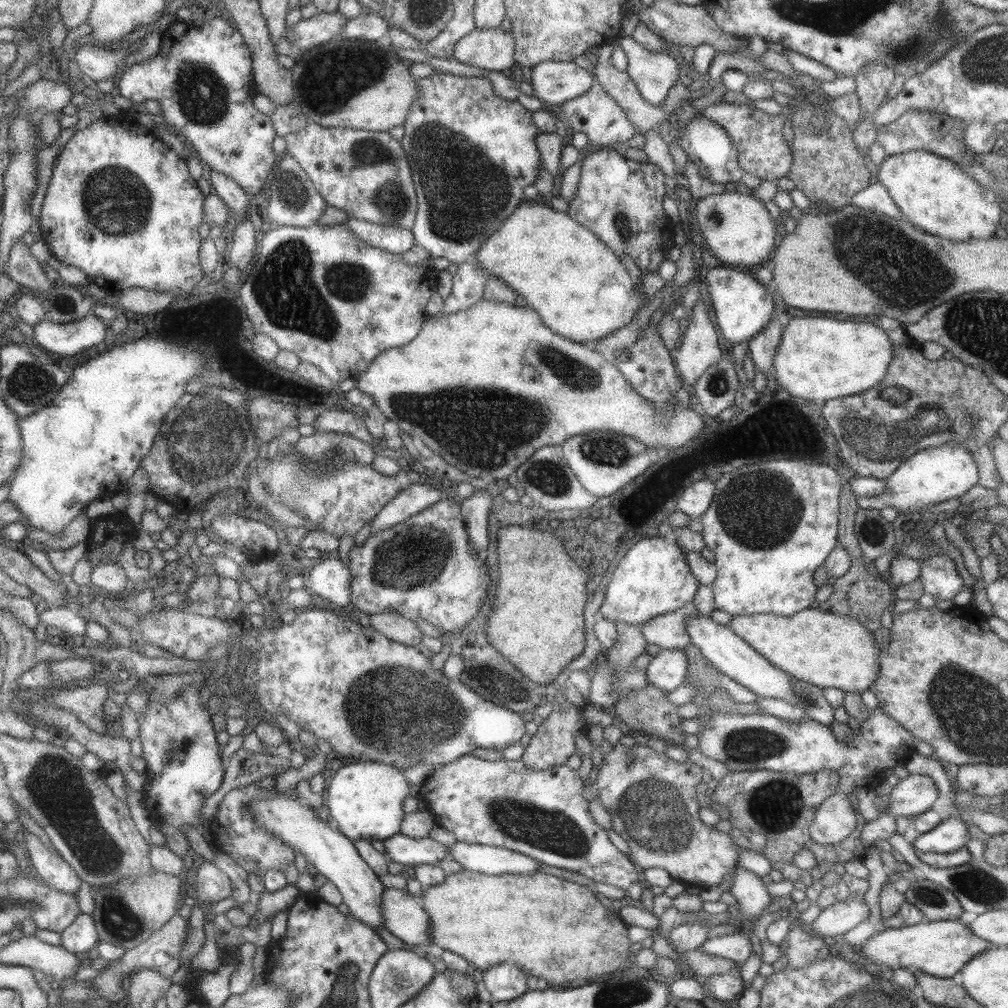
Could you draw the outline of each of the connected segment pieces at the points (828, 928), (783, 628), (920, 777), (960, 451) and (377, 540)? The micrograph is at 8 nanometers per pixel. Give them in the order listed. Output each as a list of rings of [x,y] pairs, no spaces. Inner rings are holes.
[[[864,899],[840,901],[820,910],[818,916],[808,926],[809,933],[819,938],[838,938],[851,928],[855,928],[868,916]]]
[[[816,605],[791,616],[757,614],[735,616],[727,626],[771,665],[793,679],[821,689],[836,688],[843,693],[863,693],[879,674],[881,652],[873,634],[849,616],[821,612]]]
[[[909,774],[899,779],[888,794],[890,802],[887,814],[896,817],[925,812],[938,794],[931,777],[926,774]]]
[[[944,442],[939,446],[924,448],[906,457],[884,479],[884,489],[877,496],[857,496],[859,509],[877,509],[892,506],[899,513],[929,511],[932,504],[958,498],[969,488],[978,484],[978,470],[972,456],[956,442]]]
[[[442,497],[429,506],[429,508],[425,508],[421,512],[408,516],[405,520],[397,524],[379,529],[374,533],[370,532],[368,537],[360,545],[352,546],[348,552],[348,571],[351,575],[349,604],[353,605],[357,611],[361,611],[361,614],[363,614],[363,612],[367,612],[367,614],[396,613],[416,623],[419,622],[420,619],[421,622],[427,621],[429,625],[435,627],[440,633],[453,633],[457,631],[457,629],[463,629],[467,623],[475,619],[475,615],[479,613],[479,609],[481,609],[482,606],[482,600],[486,595],[487,582],[489,582],[489,578],[487,578],[487,568],[485,568],[485,564],[483,564],[477,556],[478,554],[471,546],[469,535],[464,525],[464,518],[460,513],[459,500]]]

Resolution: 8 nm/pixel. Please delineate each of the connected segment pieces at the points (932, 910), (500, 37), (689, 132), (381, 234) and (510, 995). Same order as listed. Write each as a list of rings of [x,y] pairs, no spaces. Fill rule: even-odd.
[[[913,875],[902,895],[905,903],[913,904],[923,914],[924,922],[958,920],[965,916],[953,893],[930,880],[917,880]]]
[[[475,28],[462,36],[453,47],[457,62],[483,68],[487,72],[507,73],[514,62],[514,42],[511,33],[497,28]]]
[[[697,115],[691,119],[686,126],[686,132],[679,138],[677,144],[687,156],[687,162],[693,163],[695,169],[699,171],[699,177],[707,179],[707,181],[726,183],[726,182],[742,182],[746,188],[752,190],[757,188],[761,180],[755,176],[745,175],[739,165],[737,165],[737,149],[729,136],[715,124],[713,120],[705,118],[705,116]]]
[[[352,217],[344,224],[363,244],[391,254],[408,254],[409,248],[415,243],[411,231],[402,227],[371,224]]]
[[[502,962],[485,970],[482,977],[491,1000],[504,1001],[514,999],[525,992],[528,975],[521,972],[512,962]]]

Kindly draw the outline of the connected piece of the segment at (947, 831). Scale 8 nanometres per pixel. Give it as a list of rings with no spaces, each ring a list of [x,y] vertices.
[[[950,816],[929,832],[920,834],[913,842],[914,849],[921,852],[955,852],[970,840],[967,834],[969,822]]]

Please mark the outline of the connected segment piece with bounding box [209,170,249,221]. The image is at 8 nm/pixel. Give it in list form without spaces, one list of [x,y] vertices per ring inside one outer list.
[[[211,170],[209,182],[211,183],[211,191],[227,206],[231,218],[236,221],[247,218],[245,208],[249,204],[249,198],[239,185],[217,170]]]

